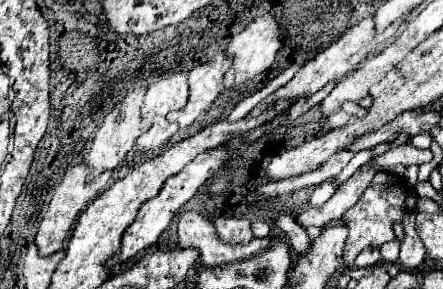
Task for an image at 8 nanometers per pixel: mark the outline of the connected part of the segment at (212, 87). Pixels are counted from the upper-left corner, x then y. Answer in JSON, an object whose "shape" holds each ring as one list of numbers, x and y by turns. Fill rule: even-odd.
{"shape":[[217,54,213,60,199,64,191,70,189,74,189,86,191,86,191,96,187,106,178,112,178,124,181,128,187,128,189,124,201,120,205,112,213,106,217,96,221,94,223,86,223,74,229,68,229,60,225,54]]}

